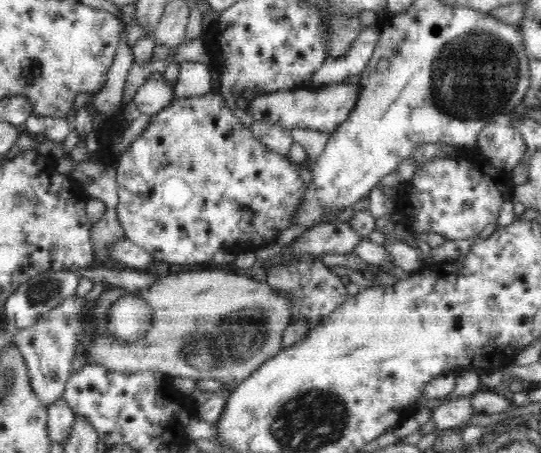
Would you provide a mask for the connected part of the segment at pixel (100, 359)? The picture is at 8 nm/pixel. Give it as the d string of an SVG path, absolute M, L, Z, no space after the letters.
M204 269L186 271L186 273L162 274L148 289L136 292L146 300L152 312L150 329L136 341L122 341L107 333L109 307L120 296L131 294L124 288L114 288L104 291L99 300L95 301L95 338L87 349L86 364L102 364L106 370L129 375L130 372L152 371L162 372L162 375L172 377L188 377L198 382L201 379L215 379L224 383L229 393L244 381L253 371L267 359L273 358L282 348L281 339L284 330L292 320L290 309L292 302L286 294L274 292L266 281L256 281L251 276L238 274L236 271Z

